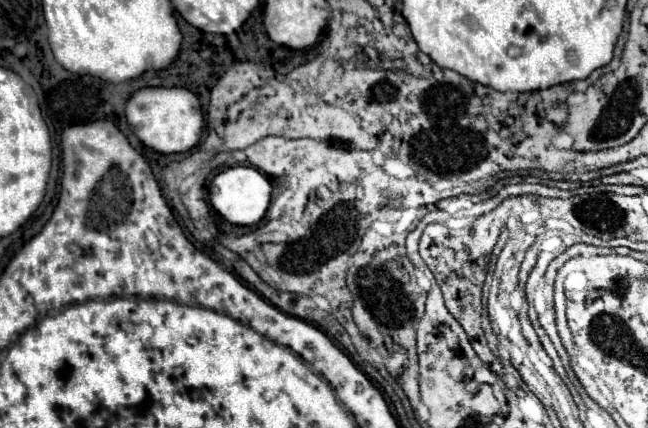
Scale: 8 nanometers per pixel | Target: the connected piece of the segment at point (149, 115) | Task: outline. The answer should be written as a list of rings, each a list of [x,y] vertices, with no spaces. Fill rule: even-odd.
[[[144,87],[126,103],[126,119],[136,137],[158,153],[182,153],[192,149],[202,135],[204,117],[198,97],[186,87]]]

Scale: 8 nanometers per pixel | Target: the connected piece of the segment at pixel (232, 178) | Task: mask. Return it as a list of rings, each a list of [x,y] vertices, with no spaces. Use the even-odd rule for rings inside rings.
[[[236,165],[236,167],[220,171],[208,187],[210,203],[214,205],[214,209],[226,221],[230,221],[234,225],[254,225],[254,223],[258,223],[268,209],[270,193],[272,193],[272,187],[270,187],[268,177],[262,175],[258,169],[248,167],[248,165]]]

